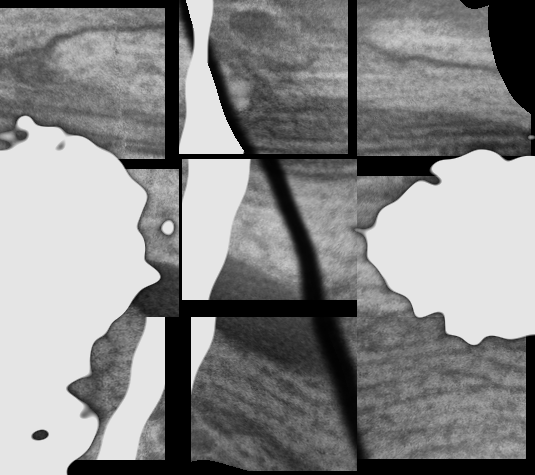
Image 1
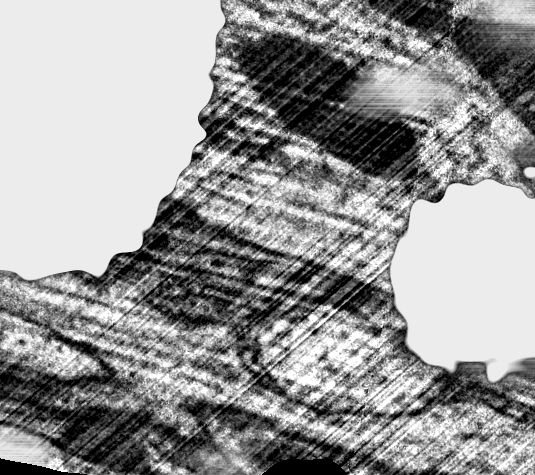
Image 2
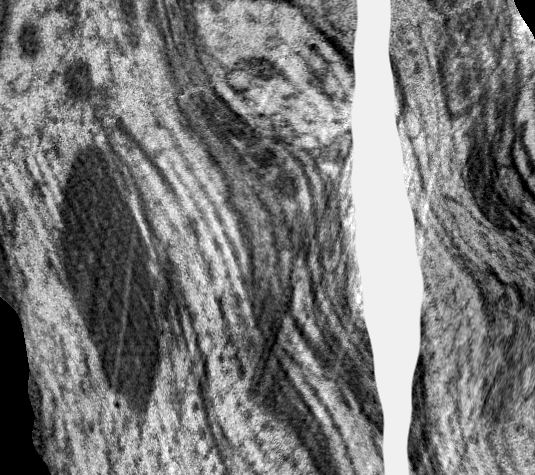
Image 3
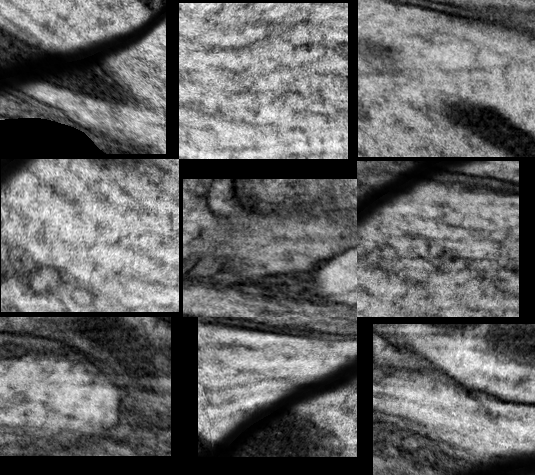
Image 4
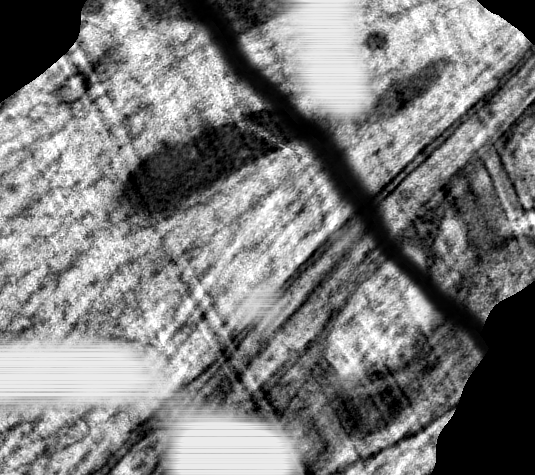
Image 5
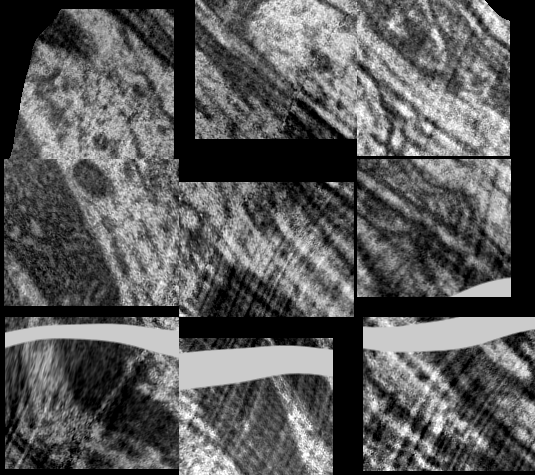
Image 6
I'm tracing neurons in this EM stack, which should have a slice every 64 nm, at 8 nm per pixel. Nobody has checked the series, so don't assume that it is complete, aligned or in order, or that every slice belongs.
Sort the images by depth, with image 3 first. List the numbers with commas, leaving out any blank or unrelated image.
3, 6, 2, 1, 4, 5

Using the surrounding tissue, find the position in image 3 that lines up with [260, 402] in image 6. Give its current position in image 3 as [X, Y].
[121, 250]

